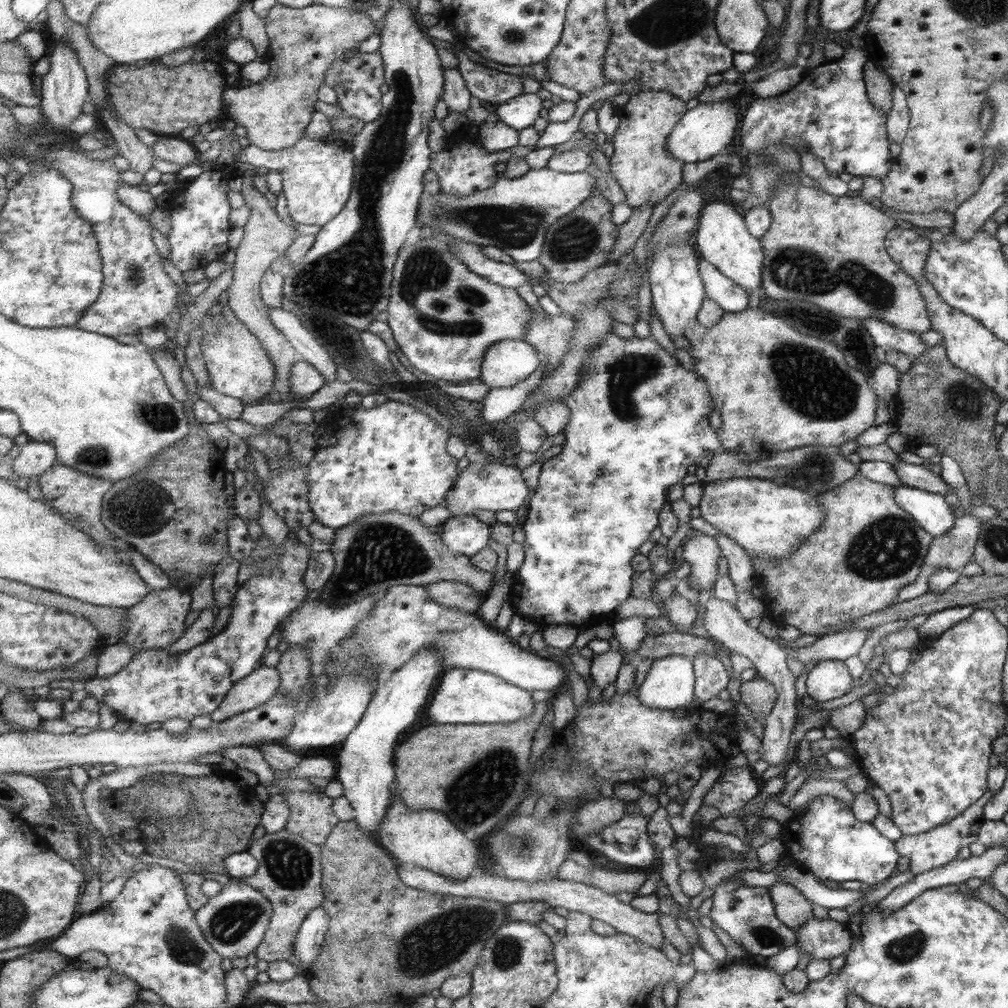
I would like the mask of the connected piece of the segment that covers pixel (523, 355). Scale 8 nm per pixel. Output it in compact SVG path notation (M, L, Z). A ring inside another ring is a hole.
M525 340L499 341L489 346L478 381L489 388L517 386L541 366L541 358Z

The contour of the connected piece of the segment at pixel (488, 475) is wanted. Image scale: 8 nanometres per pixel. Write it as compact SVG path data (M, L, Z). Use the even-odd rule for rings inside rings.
M470 463L462 470L458 482L448 491L446 508L450 510L449 518L459 518L462 515L475 517L477 511L491 510L519 510L529 496L529 488L525 486L525 480L521 476L521 470L513 465L489 463L479 465Z

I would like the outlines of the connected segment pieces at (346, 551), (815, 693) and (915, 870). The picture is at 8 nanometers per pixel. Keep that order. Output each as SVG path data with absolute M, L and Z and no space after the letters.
M391 511L365 516L335 530L330 551L336 562L331 580L320 591L318 598L331 606L349 606L393 585L425 587L441 581L471 585L487 596L495 586L493 572L477 568L471 556L450 549L441 534L427 527L419 517Z
M820 660L808 673L806 694L818 703L833 700L851 690L857 681L849 674L847 666L839 660Z
M986 790L975 803L965 808L963 812L960 812L959 816L955 816L953 820L939 827L931 829L931 831L922 833L921 835L902 835L896 840L894 845L899 850L900 856L909 860L909 873L913 873L914 876L921 872L935 869L939 866L951 862L955 859L957 852L961 848L967 847L971 843L975 843L978 840L978 831L983 824L983 805L992 797L992 793Z

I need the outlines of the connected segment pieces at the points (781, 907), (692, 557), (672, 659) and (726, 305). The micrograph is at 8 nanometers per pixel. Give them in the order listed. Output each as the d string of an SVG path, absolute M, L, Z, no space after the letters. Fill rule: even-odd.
M775 883L768 887L769 897L775 905L777 920L782 921L794 932L812 918L811 902L795 887L786 883Z
M696 530L695 535L688 539L683 550L683 560L691 566L691 576L699 582L700 589L705 590L717 578L719 549L714 538Z
M683 655L666 656L665 658L654 660L653 666L649 671L646 681L641 685L640 688L640 699L650 707L653 708L664 708L664 709L675 709L684 708L686 713L695 712L699 709L699 706L690 706L691 700L696 696L696 670L694 668L694 660Z
M705 259L700 261L700 271L705 283L705 296L713 299L724 312L739 312L746 308L746 290L723 276Z

